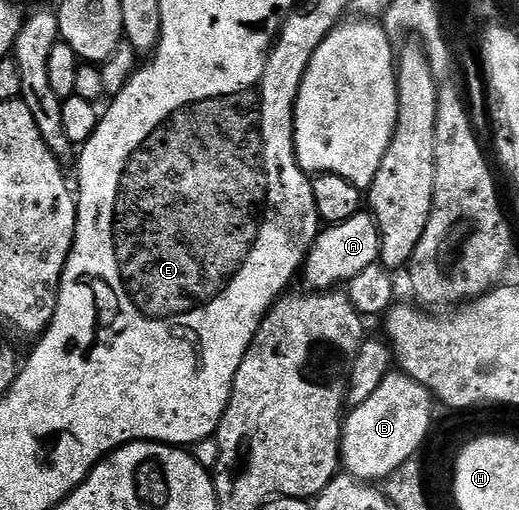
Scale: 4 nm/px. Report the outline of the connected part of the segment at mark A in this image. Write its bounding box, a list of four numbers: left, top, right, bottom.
[304,210,379,290]

